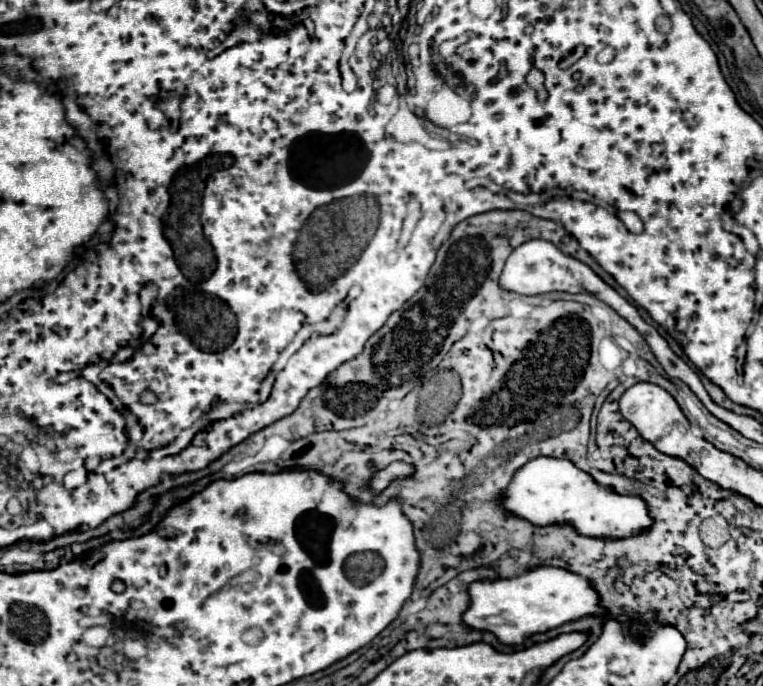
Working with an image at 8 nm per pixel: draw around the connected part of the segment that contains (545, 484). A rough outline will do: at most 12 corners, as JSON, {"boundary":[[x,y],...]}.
{"boundary":[[536,458],[506,510],[532,524],[626,538],[650,526],[618,496],[568,460]]}

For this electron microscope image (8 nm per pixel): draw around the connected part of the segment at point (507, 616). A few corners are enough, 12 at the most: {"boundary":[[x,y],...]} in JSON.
{"boundary":[[552,566],[472,582],[462,616],[520,644],[604,614],[588,580]]}

